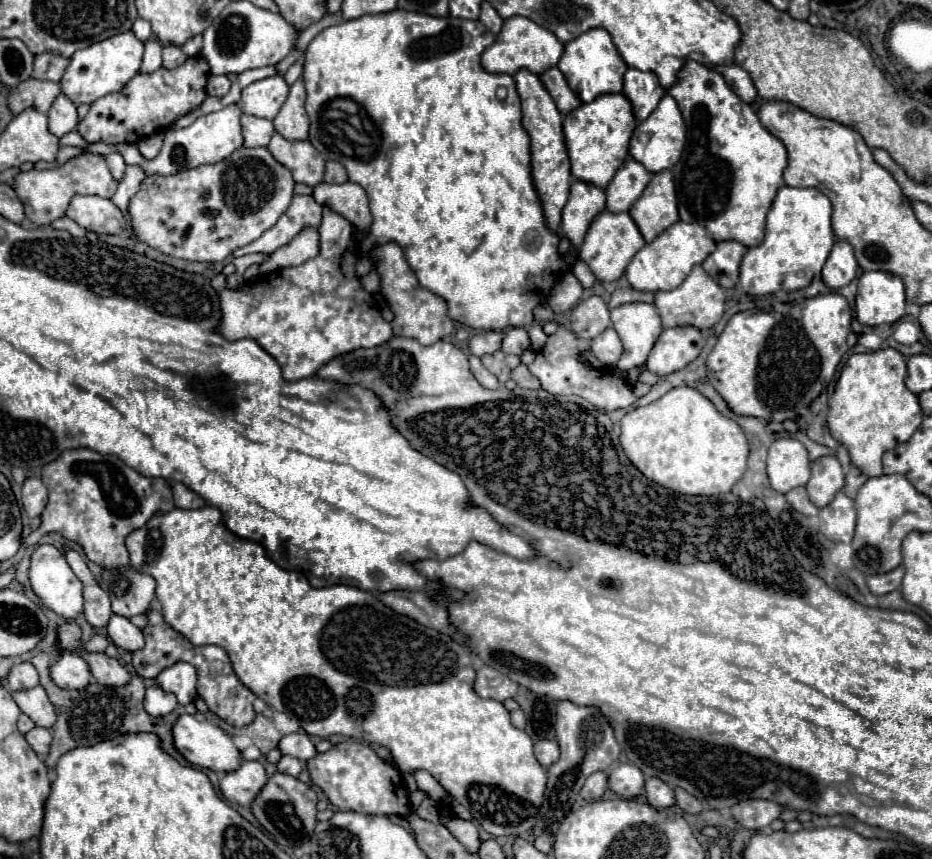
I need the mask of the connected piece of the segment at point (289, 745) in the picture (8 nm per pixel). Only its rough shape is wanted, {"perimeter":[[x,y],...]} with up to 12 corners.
{"perimeter":[[303,732],[283,736],[279,750],[301,762],[317,756],[315,742]]}

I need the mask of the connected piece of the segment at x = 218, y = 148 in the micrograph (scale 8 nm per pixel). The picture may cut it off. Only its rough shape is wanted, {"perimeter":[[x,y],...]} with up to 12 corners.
{"perimeter":[[229,104],[167,130],[155,160],[135,144],[89,144],[118,151],[147,174],[217,164],[243,146],[241,108]]}

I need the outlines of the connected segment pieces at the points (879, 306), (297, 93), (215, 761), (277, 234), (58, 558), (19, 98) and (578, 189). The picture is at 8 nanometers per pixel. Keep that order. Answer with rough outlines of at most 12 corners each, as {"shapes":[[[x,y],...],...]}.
{"shapes":[[[863,272],[857,320],[895,324],[905,316],[905,286],[887,272]],[[297,80],[273,120],[287,140],[307,140],[305,86]],[[179,716],[177,750],[213,772],[237,770],[241,752],[225,730]],[[295,194],[291,206],[259,240],[235,250],[273,254],[305,226],[317,228],[321,206]],[[51,544],[37,546],[29,580],[65,620],[83,612],[83,582]],[[29,78],[9,92],[13,114],[25,108],[47,112],[59,82]],[[571,182],[561,232],[579,248],[591,220],[605,210],[605,192]]]}

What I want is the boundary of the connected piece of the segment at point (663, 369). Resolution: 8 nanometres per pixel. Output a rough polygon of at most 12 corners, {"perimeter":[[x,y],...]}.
{"perimeter":[[693,326],[665,328],[647,370],[677,372],[703,350]]}

